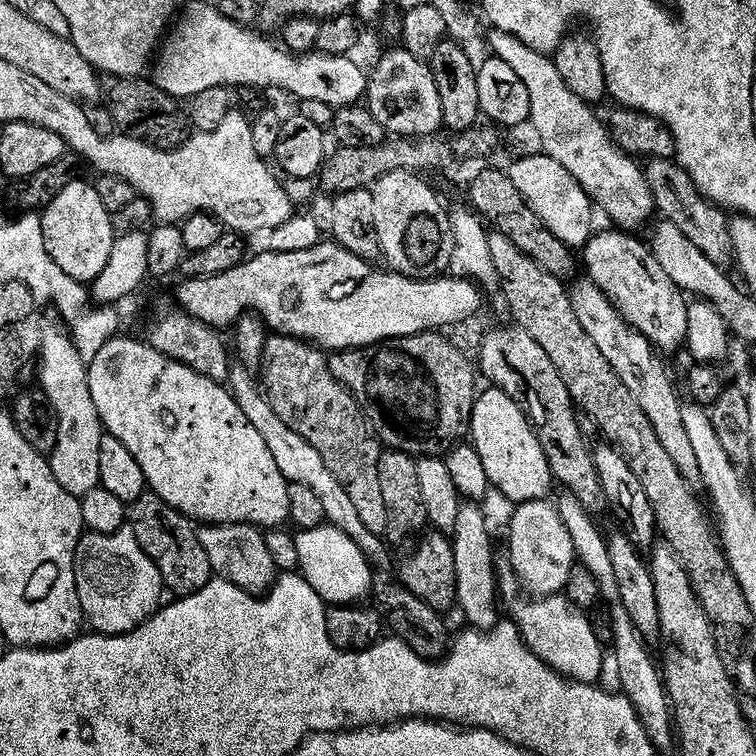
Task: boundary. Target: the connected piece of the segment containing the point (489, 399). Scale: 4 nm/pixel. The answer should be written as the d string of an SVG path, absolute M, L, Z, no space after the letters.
M485 387L476 397L476 405L472 411L472 430L470 443L478 450L478 458L482 458L482 467L486 470L486 478L493 489L496 488L512 500L513 505L549 499L554 489L554 477L546 462L546 454L542 450L542 442L532 429L528 415L500 388Z

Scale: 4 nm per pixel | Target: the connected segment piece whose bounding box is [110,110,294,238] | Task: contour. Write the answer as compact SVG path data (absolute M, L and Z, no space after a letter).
M233 110L226 114L226 122L218 126L218 130L210 132L196 132L189 135L188 140L173 152L144 144L140 146L140 160L128 160L124 164L124 172L120 168L111 169L111 176L124 179L133 188L135 195L145 200L152 207L153 217L161 225L179 225L199 212L208 212L224 223L229 232L243 234L251 238L252 235L263 234L282 226L294 215L294 203L282 186L276 181L277 173L267 168L265 157L254 150L252 125L249 117L244 117L240 110Z

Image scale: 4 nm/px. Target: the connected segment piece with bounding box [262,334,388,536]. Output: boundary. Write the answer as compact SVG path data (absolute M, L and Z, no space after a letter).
M272 334L265 342L263 376L262 391L274 414L322 454L322 462L330 466L330 474L334 474L334 478L342 482L346 494L350 494L366 530L384 536L388 531L388 511L386 498L382 498L382 482L378 478L382 445L370 431L365 414L350 390L330 374L328 356L307 340Z

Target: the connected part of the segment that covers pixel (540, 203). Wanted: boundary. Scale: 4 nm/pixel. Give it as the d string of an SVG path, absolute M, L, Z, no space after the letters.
M537 154L514 161L512 168L507 169L507 174L514 182L514 186L518 186L518 194L526 198L530 210L534 210L534 214L542 218L542 222L550 230L550 234L554 234L554 238L558 238L573 250L583 249L584 245L592 239L594 235L592 199L586 194L586 190L582 190L574 174L566 170L566 166L558 166L554 158Z

